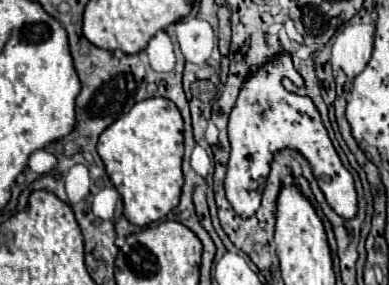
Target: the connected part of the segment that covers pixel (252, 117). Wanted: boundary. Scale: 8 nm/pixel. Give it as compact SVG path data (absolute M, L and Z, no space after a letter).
M281 55L269 61L241 87L241 93L229 117L231 157L227 163L225 177L227 199L241 217L251 217L259 209L263 187L267 183L267 175L271 173L271 159L275 159L275 155L283 149L293 149L309 161L329 207L343 219L351 219L357 211L357 193L353 177L343 167L313 101L309 97L289 93L281 85L283 77L297 77L289 55Z

